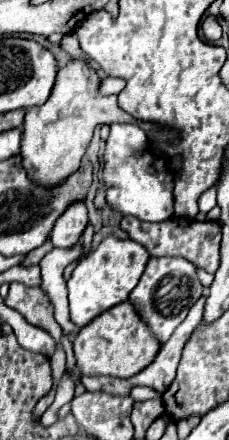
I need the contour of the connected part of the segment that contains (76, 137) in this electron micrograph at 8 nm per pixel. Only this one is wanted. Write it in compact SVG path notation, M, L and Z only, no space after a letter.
M72 58L58 72L48 102L26 112L26 120L22 126L22 164L28 168L28 174L32 176L32 180L36 180L36 184L54 186L64 182L80 166L80 160L92 140L94 128L100 124L134 122L140 124L152 140L168 142L176 138L174 130L134 120L118 106L118 96L104 96L98 88L100 76L96 74L96 68L84 58Z

